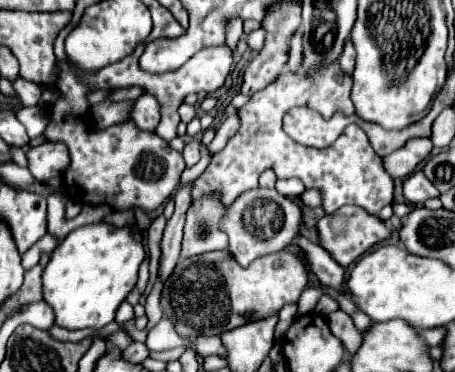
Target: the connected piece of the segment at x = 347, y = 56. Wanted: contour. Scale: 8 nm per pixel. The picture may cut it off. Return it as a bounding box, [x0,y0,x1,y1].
[339,42,355,76]

